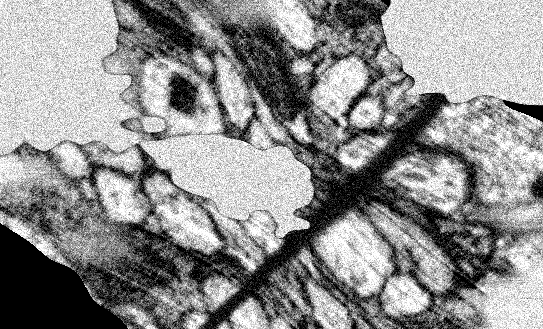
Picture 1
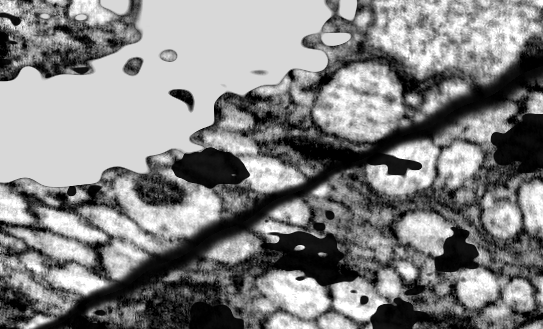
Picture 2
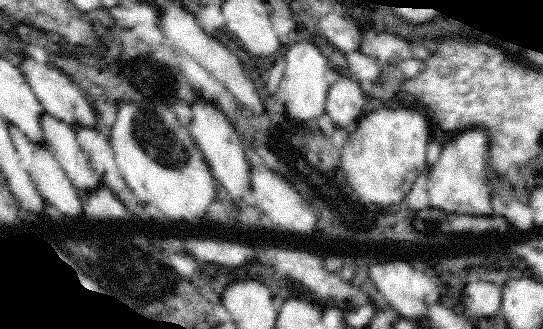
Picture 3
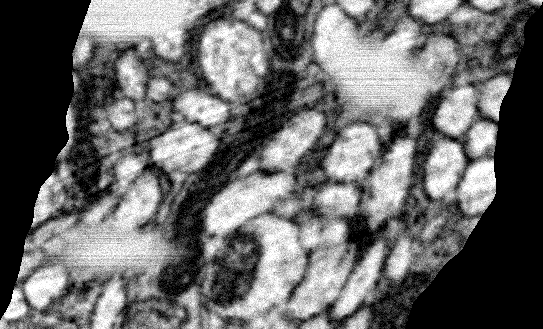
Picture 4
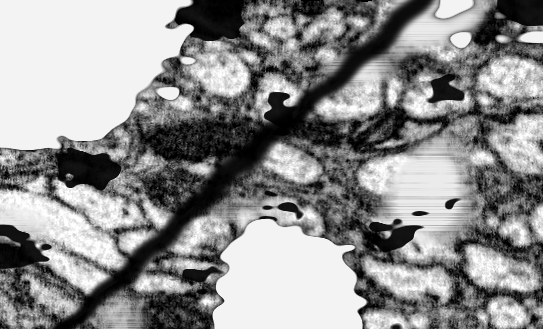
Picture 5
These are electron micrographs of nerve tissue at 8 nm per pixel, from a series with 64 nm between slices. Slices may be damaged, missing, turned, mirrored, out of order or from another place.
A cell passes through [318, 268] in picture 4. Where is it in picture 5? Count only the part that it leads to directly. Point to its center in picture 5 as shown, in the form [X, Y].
[210, 235]

